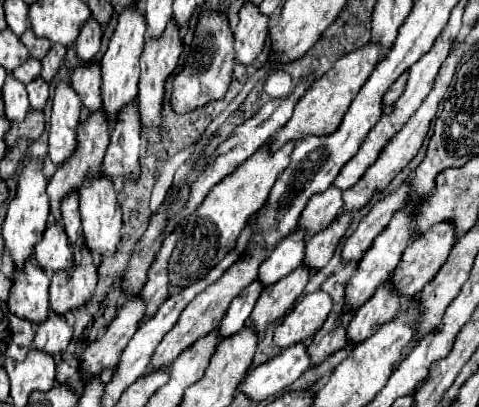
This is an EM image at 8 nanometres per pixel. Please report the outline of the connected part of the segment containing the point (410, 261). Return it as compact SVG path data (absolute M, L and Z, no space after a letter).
M437 223L429 229L429 233L425 235L419 235L405 251L403 251L403 257L399 261L399 265L395 267L393 275L391 275L391 283L393 283L393 289L403 297L415 297L419 295L421 287L425 287L425 283L429 283L437 271L441 269L441 265L445 263L449 251L453 249L455 245L455 233L453 233L453 225L451 223Z

